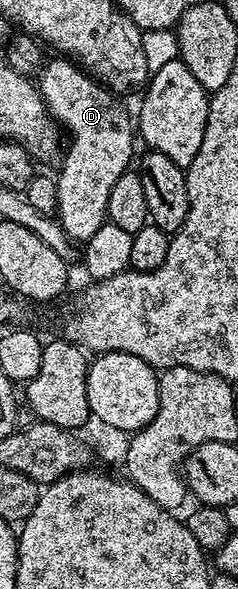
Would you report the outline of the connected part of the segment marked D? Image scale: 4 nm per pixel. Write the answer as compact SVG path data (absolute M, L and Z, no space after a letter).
M55 56L52 62L50 59L37 85L51 117L66 133L67 130L71 133L71 143L68 146L66 143L63 163L55 178L59 205L57 221L76 243L86 244L107 222L109 192L113 184L117 184L117 176L121 176L136 157L137 130L132 115L130 118L119 103L122 101L66 56Z

